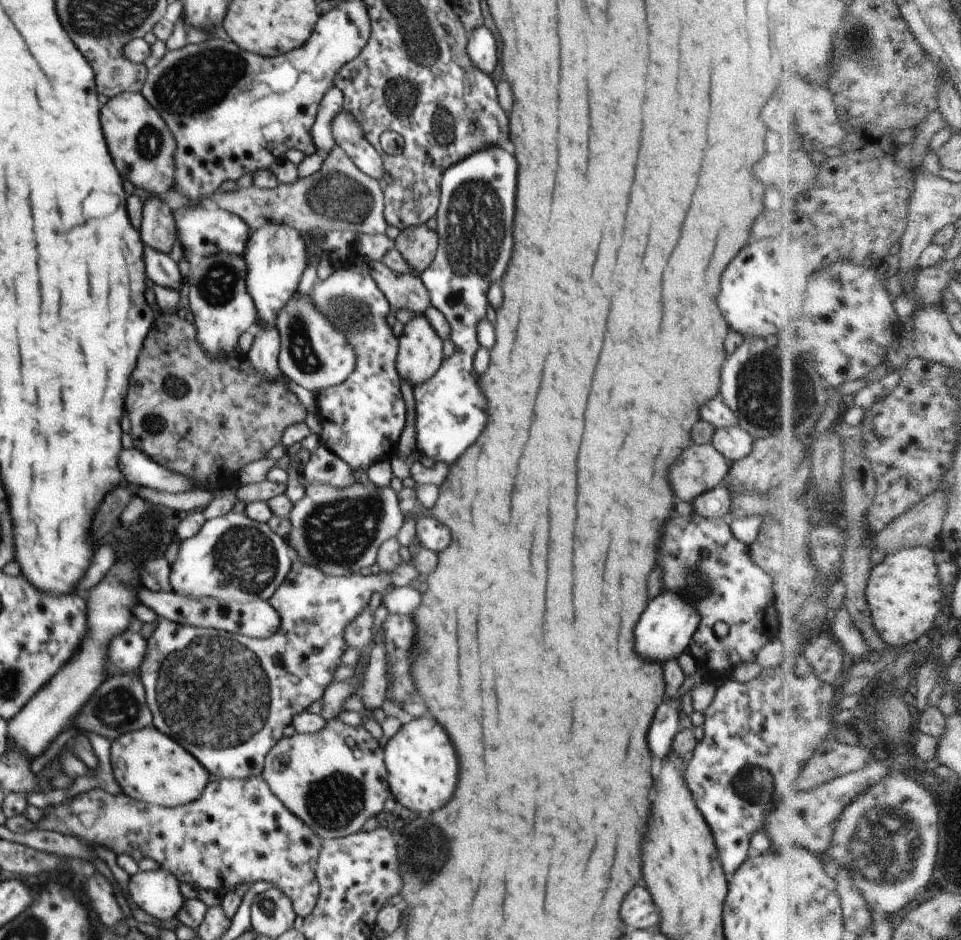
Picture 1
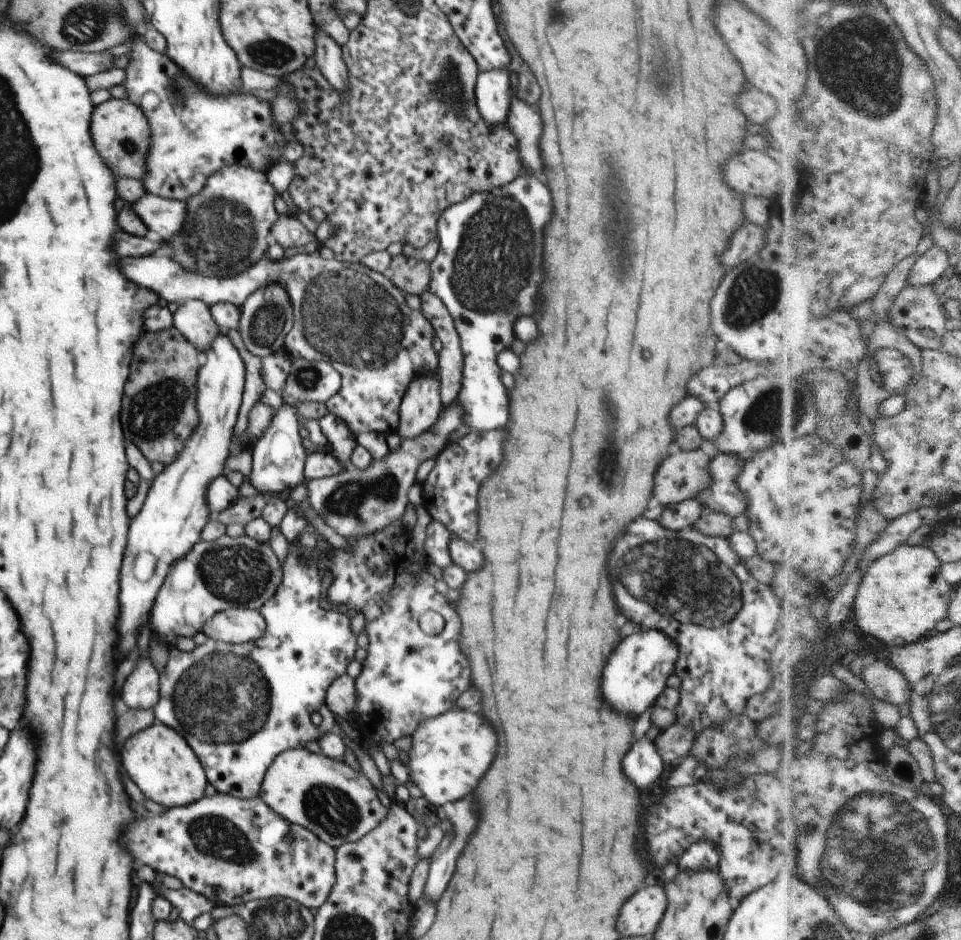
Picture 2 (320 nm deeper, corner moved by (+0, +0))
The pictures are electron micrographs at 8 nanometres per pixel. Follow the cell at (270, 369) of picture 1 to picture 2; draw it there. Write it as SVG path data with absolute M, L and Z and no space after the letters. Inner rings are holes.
M285 403L282 408L275 410L273 419L263 437L254 444L252 450L252 470L249 481L258 493L278 494L288 488L292 491L296 486L304 482L305 458L307 457L302 445L304 434L300 434L302 428L300 420L294 408Z

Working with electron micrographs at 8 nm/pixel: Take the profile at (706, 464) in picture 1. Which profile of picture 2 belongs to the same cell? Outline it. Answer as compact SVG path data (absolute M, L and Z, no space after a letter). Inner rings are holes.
M676 448L662 460L654 476L654 498L664 507L694 499L710 484L710 461L702 449L686 452Z

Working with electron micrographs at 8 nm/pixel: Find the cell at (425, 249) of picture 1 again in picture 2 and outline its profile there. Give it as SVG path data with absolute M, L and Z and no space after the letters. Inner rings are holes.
M398 255L391 257L390 270L392 270L391 281L405 295L422 293L429 290L431 281L431 268L419 256L406 257Z

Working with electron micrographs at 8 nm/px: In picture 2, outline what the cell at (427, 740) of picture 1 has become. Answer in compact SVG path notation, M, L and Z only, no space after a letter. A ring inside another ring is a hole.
M450 710L426 719L412 734L410 774L423 797L434 806L460 800L474 792L498 750L498 734L482 714Z

